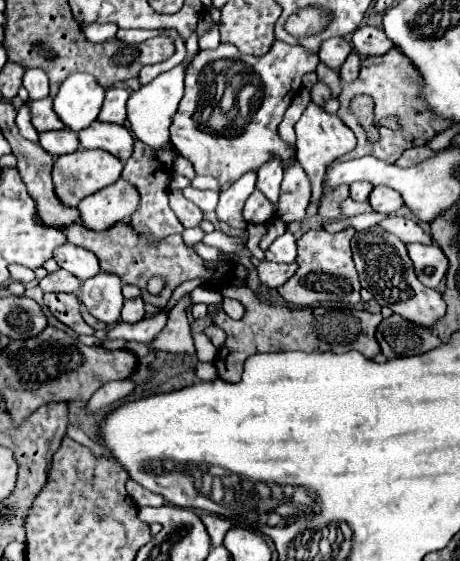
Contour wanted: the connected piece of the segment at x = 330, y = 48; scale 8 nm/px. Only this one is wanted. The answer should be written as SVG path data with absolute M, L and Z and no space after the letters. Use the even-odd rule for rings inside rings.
M332 37L332 39L326 39L326 41L322 43L318 57L320 57L320 61L322 61L324 65L328 65L330 69L338 71L340 65L342 65L342 63L346 61L346 57L350 55L350 51L352 51L352 47L350 47L350 43L348 43L346 39L342 39L342 37Z

